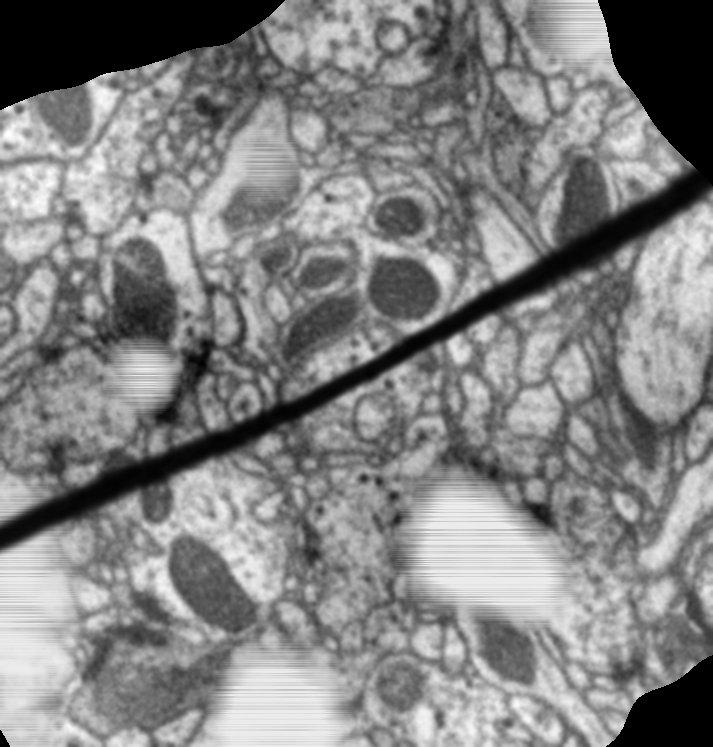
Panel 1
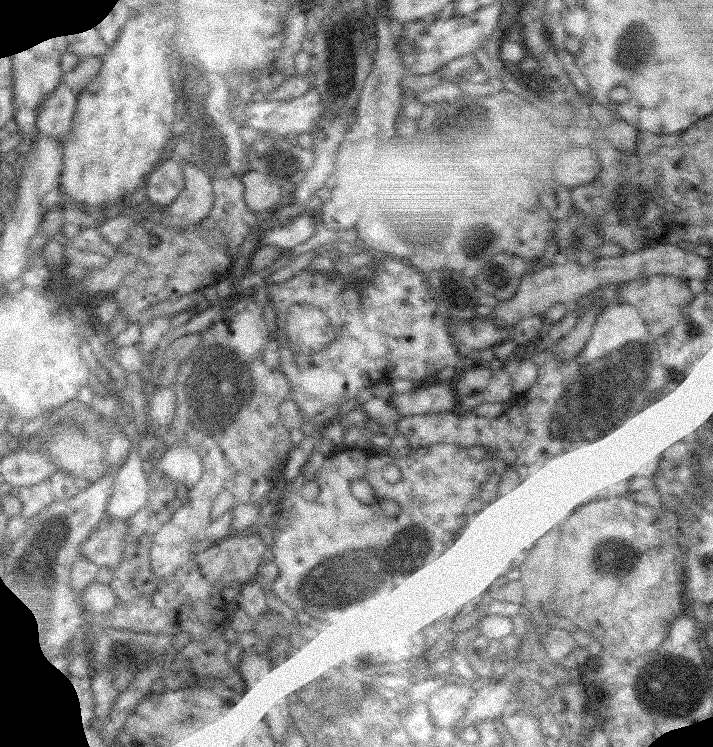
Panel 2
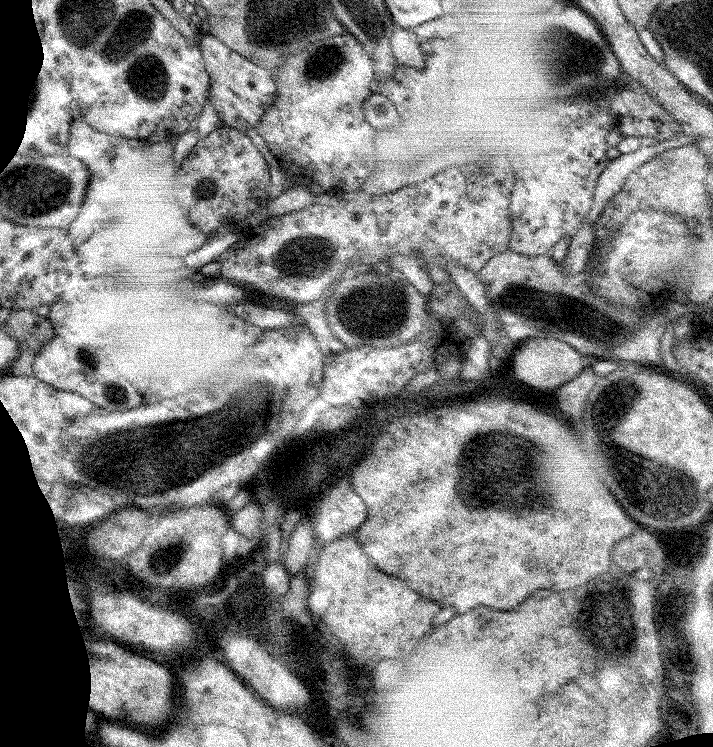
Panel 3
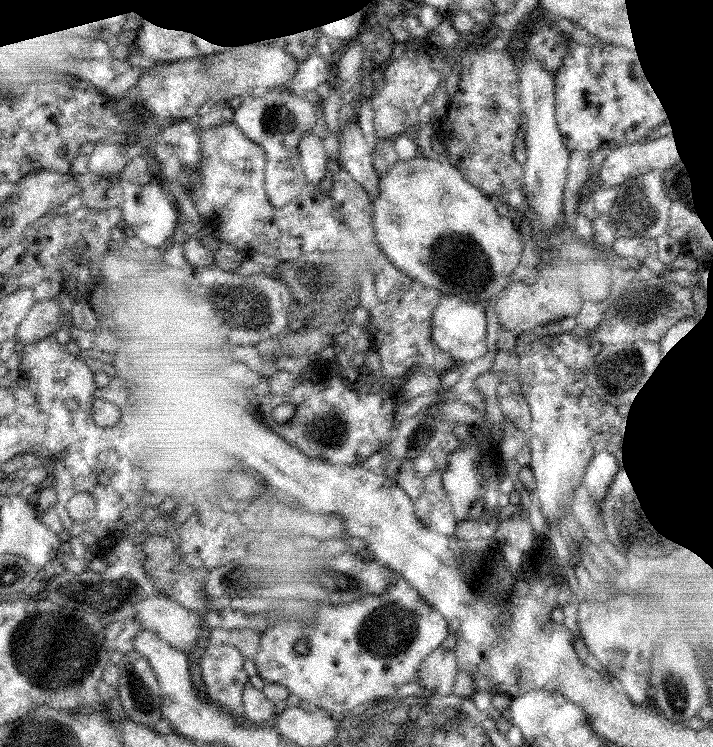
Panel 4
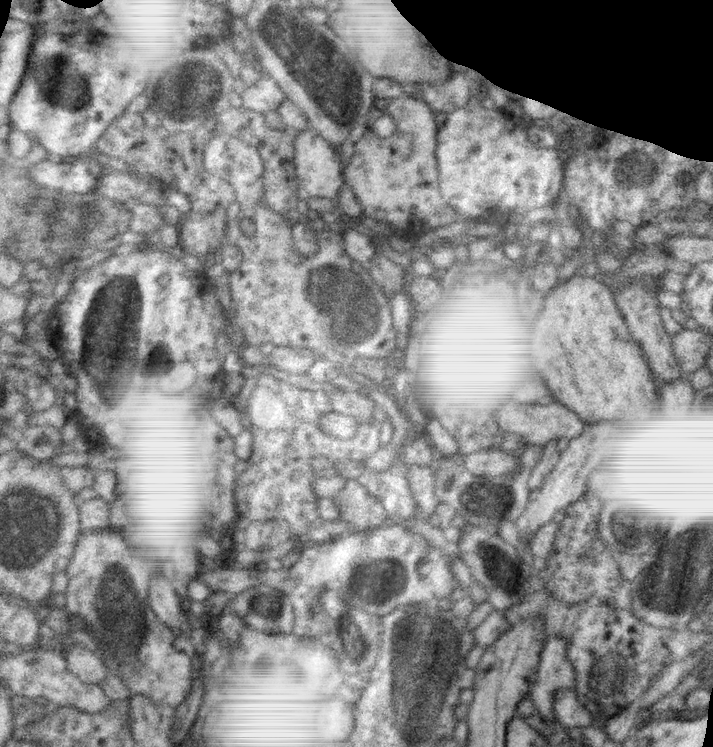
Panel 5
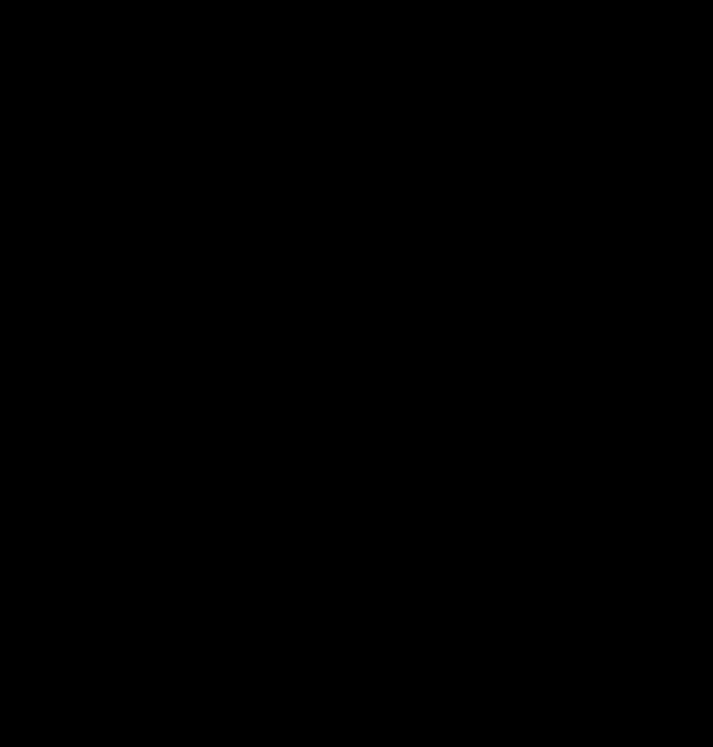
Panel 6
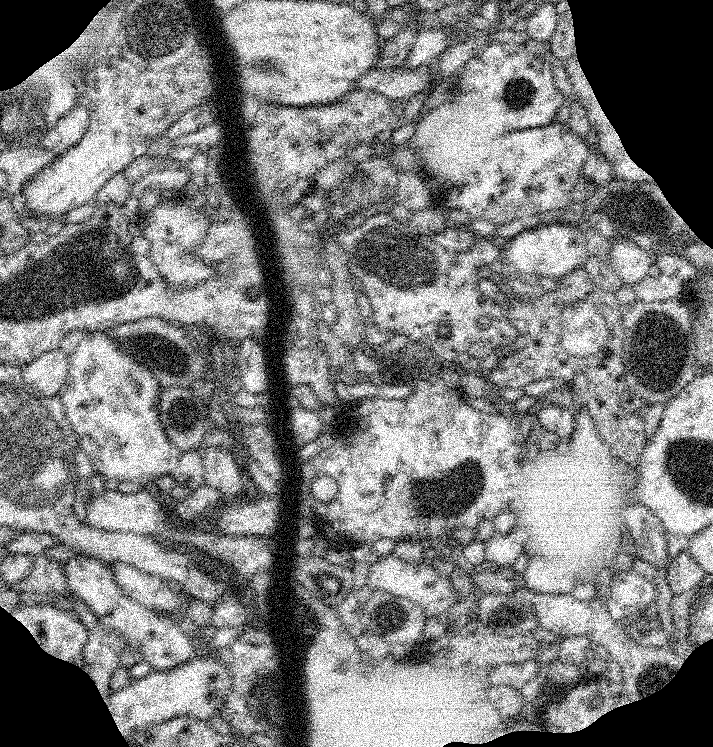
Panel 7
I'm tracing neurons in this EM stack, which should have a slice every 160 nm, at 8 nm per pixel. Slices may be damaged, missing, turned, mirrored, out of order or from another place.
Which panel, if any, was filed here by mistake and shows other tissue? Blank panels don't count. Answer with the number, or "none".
3

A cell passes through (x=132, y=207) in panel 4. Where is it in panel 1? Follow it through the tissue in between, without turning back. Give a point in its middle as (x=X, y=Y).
(x=426, y=640)

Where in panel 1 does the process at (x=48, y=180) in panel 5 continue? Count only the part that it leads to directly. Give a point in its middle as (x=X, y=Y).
(x=126, y=744)

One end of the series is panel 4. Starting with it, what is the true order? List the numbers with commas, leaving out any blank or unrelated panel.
4, 7, 5, 2, 1

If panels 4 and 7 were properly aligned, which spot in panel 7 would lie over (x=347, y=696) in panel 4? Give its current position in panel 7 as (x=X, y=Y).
(x=100, y=448)

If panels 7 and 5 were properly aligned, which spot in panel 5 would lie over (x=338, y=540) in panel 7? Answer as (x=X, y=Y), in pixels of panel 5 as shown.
(x=91, y=429)

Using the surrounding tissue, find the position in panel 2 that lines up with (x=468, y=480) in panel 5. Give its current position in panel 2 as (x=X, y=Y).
(x=273, y=187)

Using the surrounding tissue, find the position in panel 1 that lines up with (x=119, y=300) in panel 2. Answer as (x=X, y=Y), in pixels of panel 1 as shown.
(x=548, y=519)

